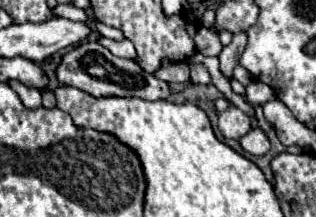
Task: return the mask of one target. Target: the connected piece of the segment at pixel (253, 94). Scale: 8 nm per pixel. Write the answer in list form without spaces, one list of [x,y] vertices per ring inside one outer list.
[[[252,81],[246,87],[246,99],[252,105],[264,105],[266,102],[275,98],[275,93],[268,85],[260,83],[260,81]]]

